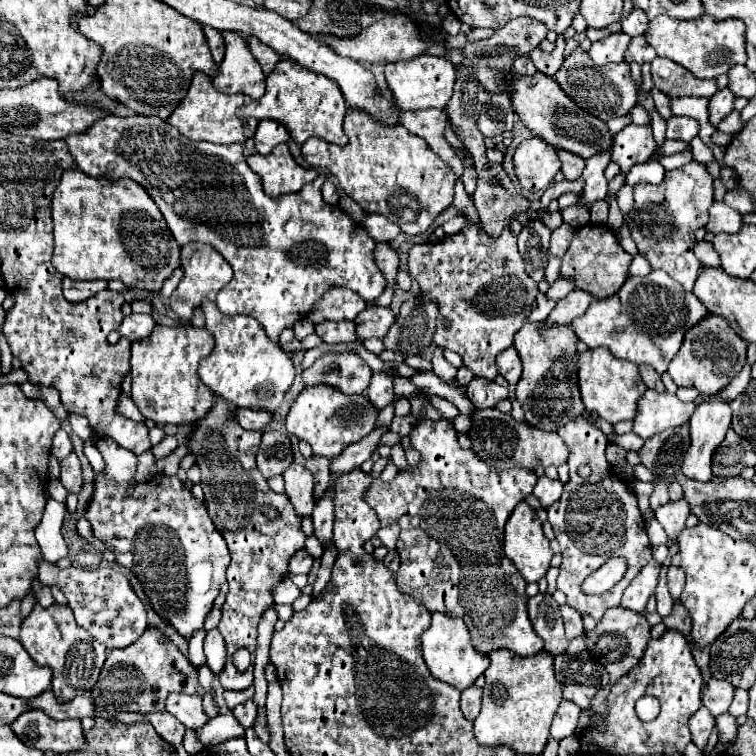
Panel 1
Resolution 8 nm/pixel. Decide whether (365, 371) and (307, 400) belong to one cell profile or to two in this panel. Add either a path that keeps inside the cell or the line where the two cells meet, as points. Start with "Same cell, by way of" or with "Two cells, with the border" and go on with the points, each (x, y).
Two cells, with the border (304, 385), (314, 386), (318, 383), (325, 383), (329, 384), (329, 386), (339, 388), (341, 392), (344, 392), (348, 395), (366, 393)

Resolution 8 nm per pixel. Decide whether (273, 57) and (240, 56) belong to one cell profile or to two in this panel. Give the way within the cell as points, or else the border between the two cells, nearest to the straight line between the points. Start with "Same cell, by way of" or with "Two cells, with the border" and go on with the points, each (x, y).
Two cells, with the border (247, 40), (250, 51), (257, 59), (257, 62), (261, 64), (262, 71), (266, 75)

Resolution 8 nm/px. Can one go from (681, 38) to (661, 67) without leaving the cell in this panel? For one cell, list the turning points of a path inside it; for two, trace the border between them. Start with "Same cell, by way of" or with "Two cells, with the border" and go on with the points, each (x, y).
Two cells, with the border (657, 57), (669, 58), (669, 60), (680, 64), (699, 78), (717, 79)

